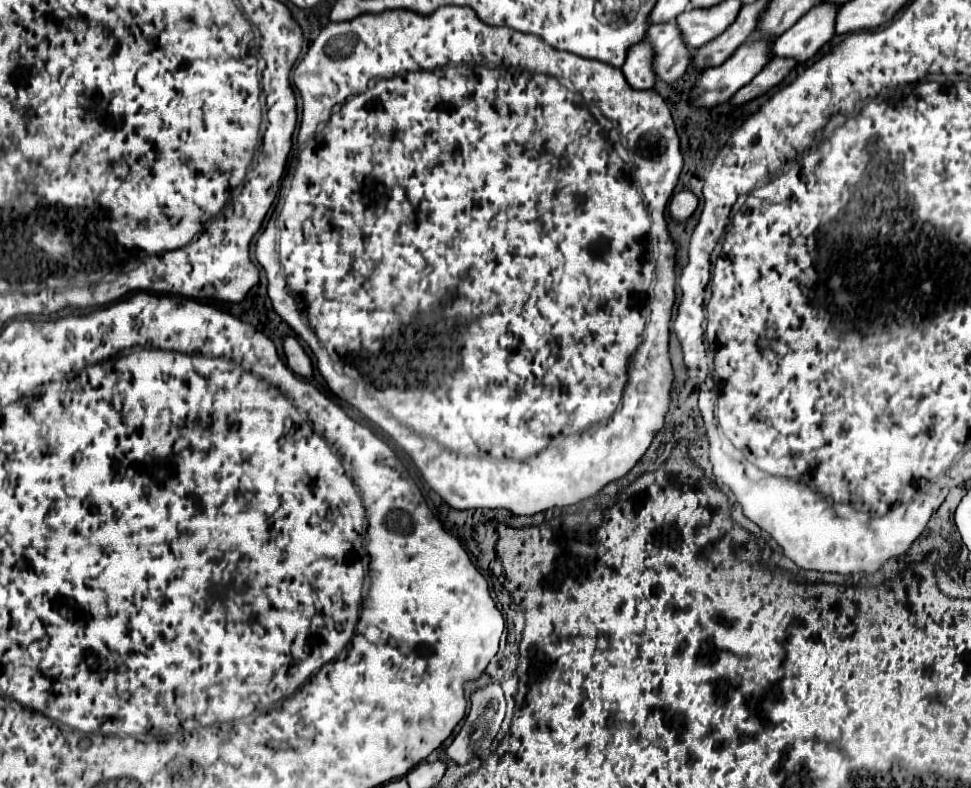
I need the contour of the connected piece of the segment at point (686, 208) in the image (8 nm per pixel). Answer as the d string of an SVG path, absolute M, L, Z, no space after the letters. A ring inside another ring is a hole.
M680 191L670 201L670 215L676 221L684 221L696 211L696 207L698 207L698 197L692 191Z

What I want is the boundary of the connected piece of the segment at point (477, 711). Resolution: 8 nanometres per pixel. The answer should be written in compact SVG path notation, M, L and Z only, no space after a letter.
M490 683L482 689L476 689L472 695L470 695L470 701L472 701L472 707L470 707L470 713L460 729L460 733L454 737L452 745L448 747L448 757L454 759L458 765L464 765L468 763L470 759L474 757L480 757L482 751L486 751L490 747L490 743L494 741L498 729L500 729L500 723L504 719L504 711L506 711L506 699L504 699L504 691L500 687L500 683Z

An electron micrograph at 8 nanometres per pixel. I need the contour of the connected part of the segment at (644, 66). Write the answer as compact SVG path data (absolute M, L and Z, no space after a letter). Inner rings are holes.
M638 43L630 47L622 73L626 75L626 81L634 89L652 89L656 81L652 65L654 65L654 51L650 51L648 43Z

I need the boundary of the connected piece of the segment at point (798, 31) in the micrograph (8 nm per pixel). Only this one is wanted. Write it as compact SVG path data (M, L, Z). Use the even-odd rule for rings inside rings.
M834 3L834 7L816 5L810 9L774 41L774 57L792 57L798 63L814 57L818 49L834 37L834 11L838 11L838 7L840 5Z

